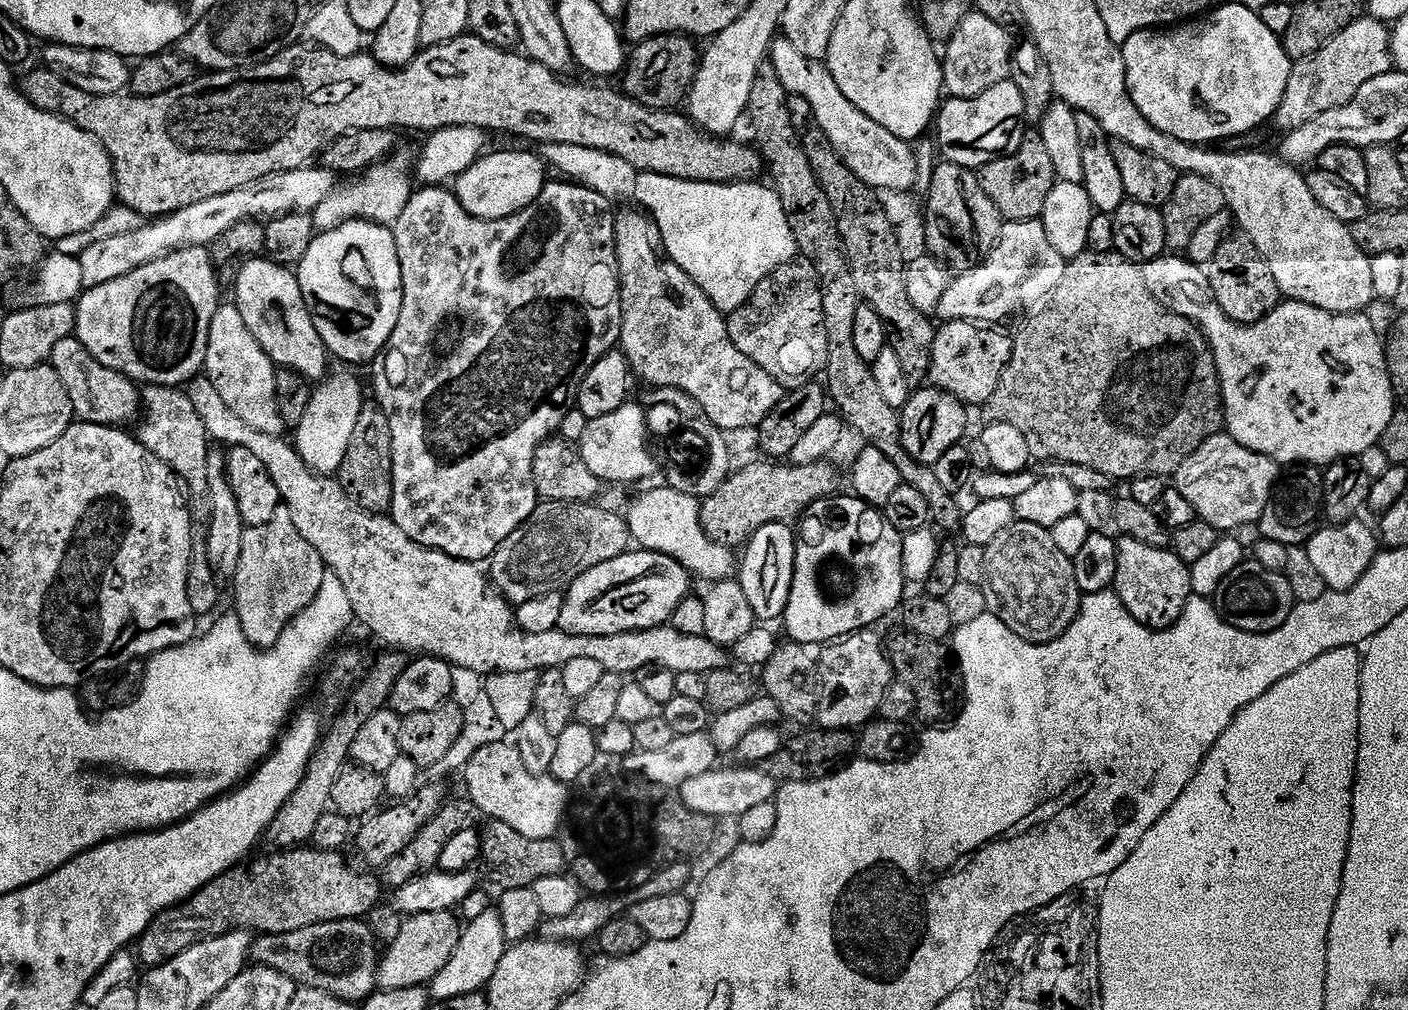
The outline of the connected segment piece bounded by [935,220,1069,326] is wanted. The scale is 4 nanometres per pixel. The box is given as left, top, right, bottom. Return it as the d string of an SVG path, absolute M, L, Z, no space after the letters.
M1040 220L1005 223L991 254L984 257L978 267L959 273L953 279L946 294L942 294L942 302L938 302L935 315L941 316L939 319L944 322L970 320L985 326L1003 325L1003 320L1011 316L1023 317L1044 307L1062 282L1068 265L1069 261L1050 246L1050 238L1046 238L1046 230Z

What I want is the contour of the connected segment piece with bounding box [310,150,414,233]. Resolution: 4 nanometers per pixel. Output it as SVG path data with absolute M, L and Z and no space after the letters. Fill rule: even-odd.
M393 151L387 160L369 168L359 178L341 183L310 215L317 233L329 232L351 220L368 220L371 224L394 226L406 210L414 191L414 156ZM352 183L353 184L348 184ZM413 184L413 185L412 185Z

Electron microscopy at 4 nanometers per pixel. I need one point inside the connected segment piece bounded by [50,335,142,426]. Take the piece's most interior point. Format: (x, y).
(99, 395)

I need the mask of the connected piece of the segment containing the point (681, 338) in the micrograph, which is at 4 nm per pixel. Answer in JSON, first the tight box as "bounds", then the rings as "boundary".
{"bounds":[616,207,786,432],"boundary":[[[628,207],[632,208],[616,212],[616,261],[620,271],[619,301],[622,306],[618,344],[628,360],[633,377],[639,383],[641,380],[649,384],[653,390],[675,388],[687,399],[689,396],[710,423],[724,432],[759,429],[766,414],[770,414],[770,410],[774,410],[774,406],[778,406],[780,399],[786,395],[785,385],[766,374],[762,366],[746,358],[746,354],[734,346],[725,313],[714,307],[706,293],[678,265],[661,254],[662,241],[655,220],[639,207]]]}

